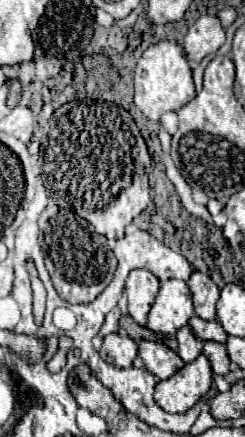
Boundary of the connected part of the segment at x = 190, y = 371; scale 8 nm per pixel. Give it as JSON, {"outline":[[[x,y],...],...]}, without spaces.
{"outline":[[[205,355],[179,369],[171,379],[155,387],[155,401],[167,413],[187,413],[199,403],[213,383],[213,371]]]}

